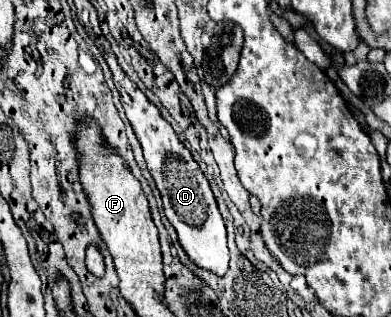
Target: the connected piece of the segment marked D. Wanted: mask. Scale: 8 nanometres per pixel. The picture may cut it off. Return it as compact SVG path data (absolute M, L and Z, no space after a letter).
M116 63L116 71L112 71L112 79L114 79L114 87L120 93L120 101L126 111L126 117L142 145L144 161L150 169L150 175L162 195L164 213L178 233L180 247L184 249L184 253L194 265L222 277L228 271L226 227L204 173L200 171L198 163L192 159L190 151L178 141L172 125L160 115L158 107L150 103L146 95L126 77L126 73L120 69L118 63Z

